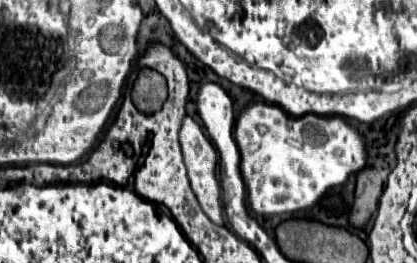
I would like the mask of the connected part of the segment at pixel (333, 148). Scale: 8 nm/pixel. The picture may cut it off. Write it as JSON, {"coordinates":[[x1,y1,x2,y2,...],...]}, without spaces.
{"coordinates":[[251,102,235,122,235,142,241,152,241,176,247,190,247,206,257,216,277,216,313,208,321,198,337,186,343,186,351,174,367,166,367,148,363,136,339,116,289,116,283,108,269,102]]}

